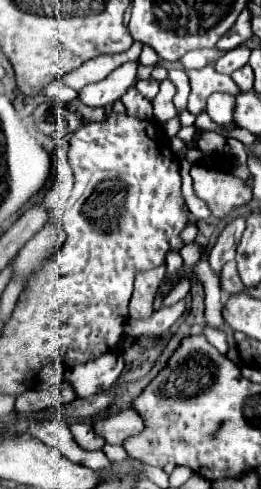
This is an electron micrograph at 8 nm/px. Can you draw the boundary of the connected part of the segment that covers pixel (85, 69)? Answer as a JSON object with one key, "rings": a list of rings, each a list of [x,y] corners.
{"rings":[[[134,43],[128,51],[94,57],[94,59],[86,61],[84,65],[80,65],[78,69],[62,75],[60,81],[62,81],[64,85],[80,91],[80,89],[86,87],[88,83],[98,83],[98,81],[106,79],[106,77],[108,77],[116,67],[120,67],[122,63],[126,63],[126,61],[138,61],[140,51],[142,51],[140,43]]]}

